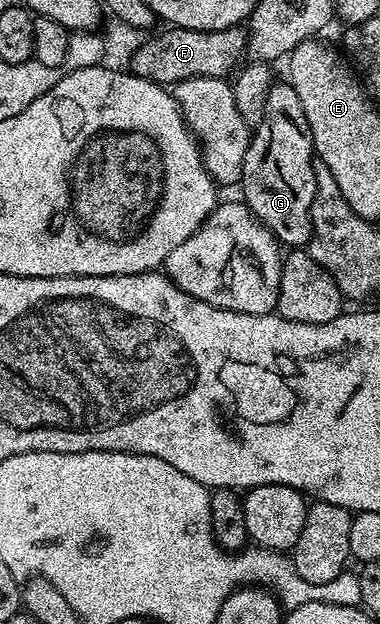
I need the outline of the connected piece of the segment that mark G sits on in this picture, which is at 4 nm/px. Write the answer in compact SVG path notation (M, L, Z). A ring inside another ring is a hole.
M275 81L267 93L267 105L261 122L256 124L251 135L251 142L243 161L239 190L240 198L249 206L253 216L275 236L278 243L289 249L304 248L313 236L311 205L315 201L317 188L314 158L313 138L309 132L307 117L303 113L303 105L299 101L299 93L295 93L288 81Z

